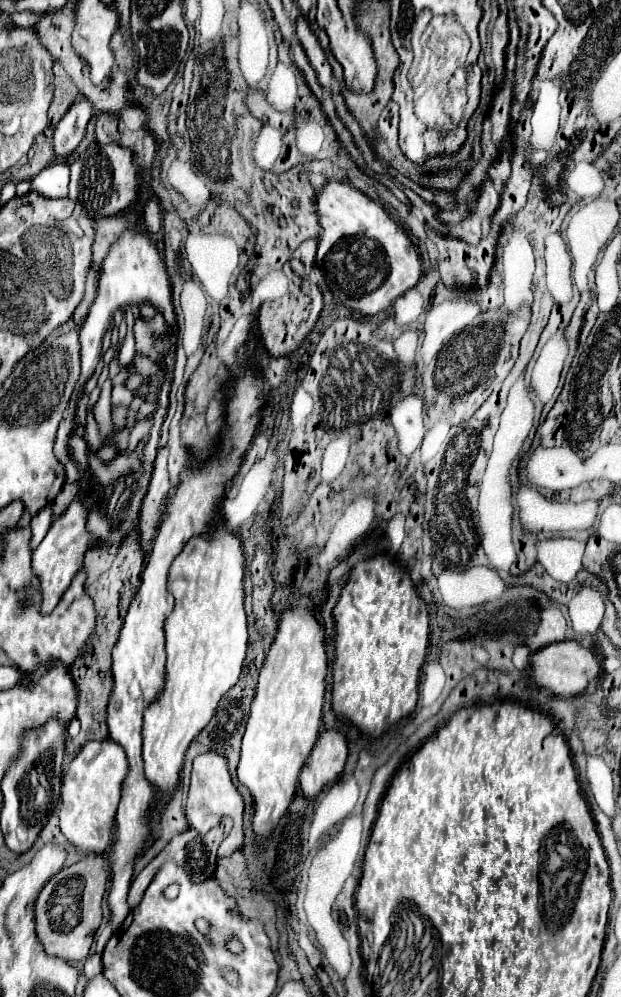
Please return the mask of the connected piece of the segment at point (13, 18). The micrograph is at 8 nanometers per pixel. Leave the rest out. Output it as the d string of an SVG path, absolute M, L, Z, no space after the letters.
M14 12L14 14L8 14L10 22L16 24L16 26L22 26L22 28L32 28L36 24L36 20L40 18L40 14L28 14L28 12Z

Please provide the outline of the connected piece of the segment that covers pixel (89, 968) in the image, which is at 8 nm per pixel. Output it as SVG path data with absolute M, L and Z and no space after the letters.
M94 954L94 956L90 956L90 958L86 960L86 964L84 964L84 974L86 974L88 980L92 980L92 978L98 976L100 972L102 972L102 956L100 956L100 954Z

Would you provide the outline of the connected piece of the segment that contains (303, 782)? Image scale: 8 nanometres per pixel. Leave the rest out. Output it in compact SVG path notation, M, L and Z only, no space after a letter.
M326 730L316 740L308 762L300 774L300 788L306 798L316 798L326 786L338 782L348 758L348 746L344 736L336 730Z

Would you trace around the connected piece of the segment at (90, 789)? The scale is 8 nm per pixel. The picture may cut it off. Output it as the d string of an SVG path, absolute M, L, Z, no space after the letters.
M110 738L98 742L92 740L70 762L62 776L62 806L60 806L60 830L78 852L102 854L112 842L114 816L120 802L122 780L128 774L128 762L124 750Z

